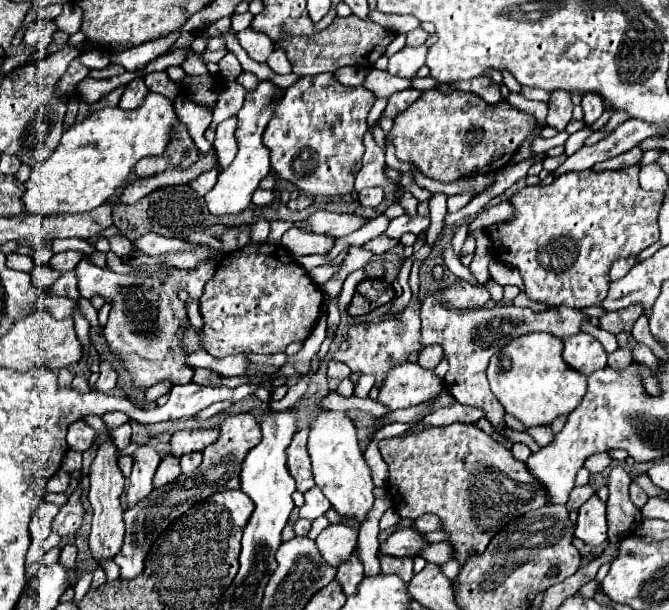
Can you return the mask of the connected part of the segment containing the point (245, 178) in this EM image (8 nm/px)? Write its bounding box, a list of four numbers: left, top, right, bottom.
[206,81,284,215]

